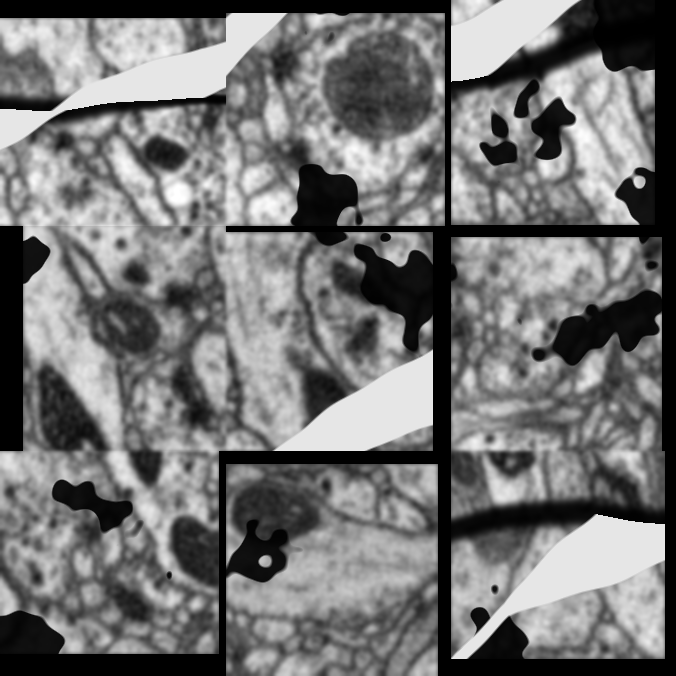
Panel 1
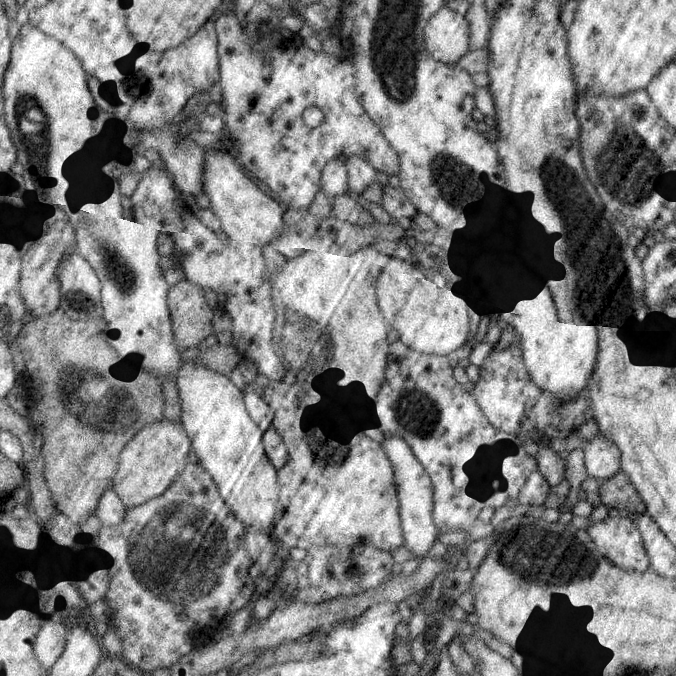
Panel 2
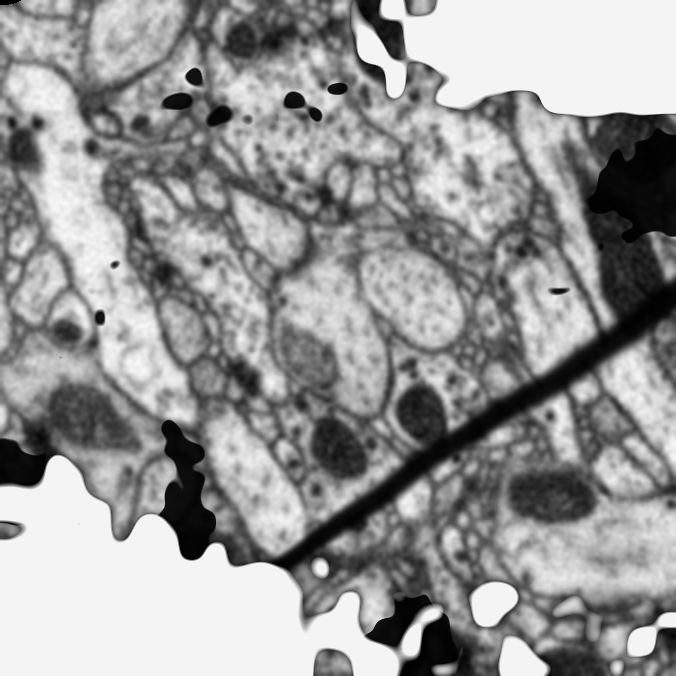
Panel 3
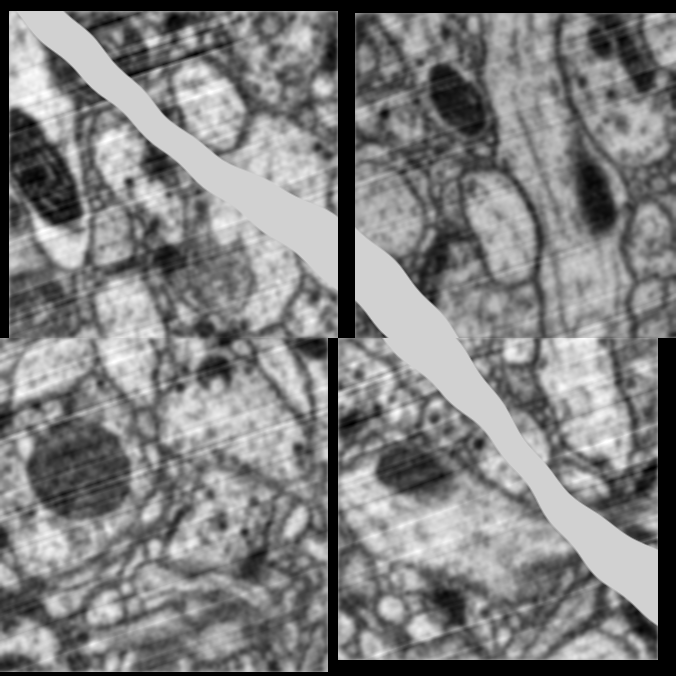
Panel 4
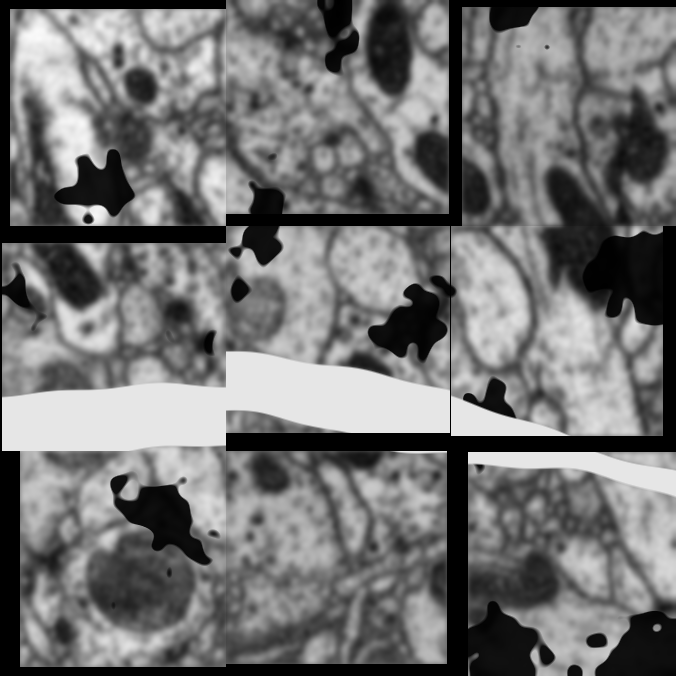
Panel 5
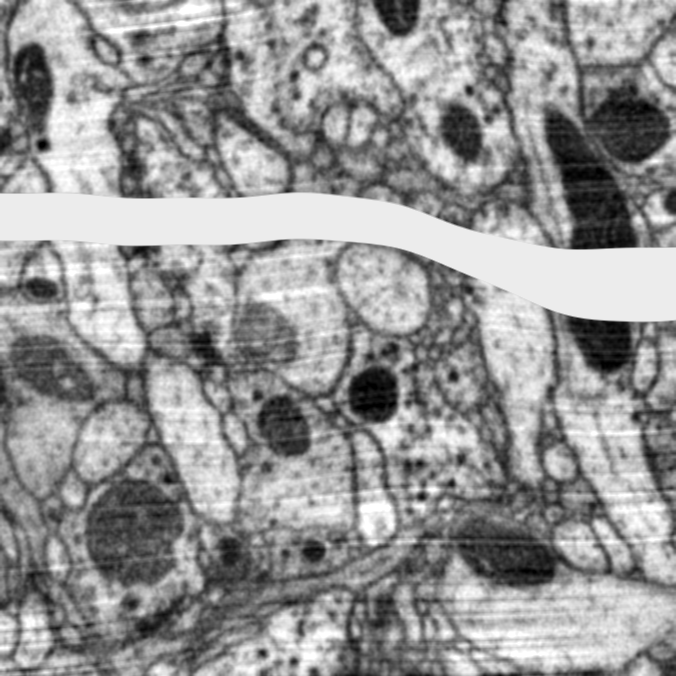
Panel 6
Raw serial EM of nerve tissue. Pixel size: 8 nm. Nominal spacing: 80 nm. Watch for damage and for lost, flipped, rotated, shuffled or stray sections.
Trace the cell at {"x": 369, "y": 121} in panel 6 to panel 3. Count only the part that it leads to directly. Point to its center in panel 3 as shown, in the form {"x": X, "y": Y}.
{"x": 363, "y": 193}

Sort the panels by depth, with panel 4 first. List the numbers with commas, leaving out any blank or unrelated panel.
4, 1, 5, 2, 6, 3

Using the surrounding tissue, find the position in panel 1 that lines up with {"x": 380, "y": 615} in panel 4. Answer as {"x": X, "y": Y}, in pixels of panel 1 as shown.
{"x": 242, "y": 671}

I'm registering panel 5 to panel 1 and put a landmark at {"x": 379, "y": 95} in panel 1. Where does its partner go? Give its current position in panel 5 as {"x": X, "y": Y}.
{"x": 142, "y": 588}

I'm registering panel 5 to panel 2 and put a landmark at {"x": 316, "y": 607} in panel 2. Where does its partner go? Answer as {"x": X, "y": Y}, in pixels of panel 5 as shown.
{"x": 252, "y": 633}

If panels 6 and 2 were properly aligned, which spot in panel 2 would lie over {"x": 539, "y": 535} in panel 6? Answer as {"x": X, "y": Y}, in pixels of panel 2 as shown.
{"x": 582, "y": 536}

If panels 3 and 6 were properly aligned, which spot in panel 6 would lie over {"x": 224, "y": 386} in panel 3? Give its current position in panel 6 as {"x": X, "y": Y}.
{"x": 183, "y": 354}

